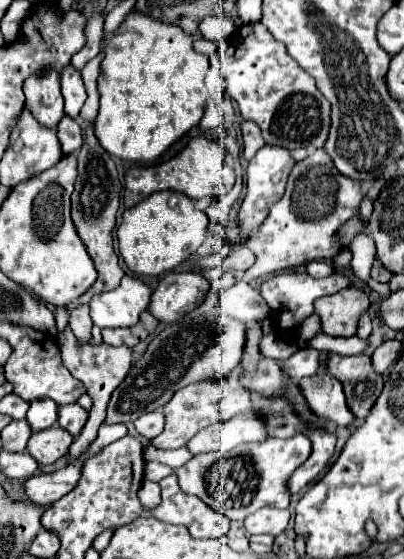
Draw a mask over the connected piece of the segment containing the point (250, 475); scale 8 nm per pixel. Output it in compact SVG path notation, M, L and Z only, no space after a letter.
M294 435L290 439L266 439L262 443L244 443L224 455L204 453L194 455L186 465L174 473L182 493L200 497L212 509L224 513L232 521L242 521L262 507L288 509L288 479L296 467L310 457L312 445L306 435Z

